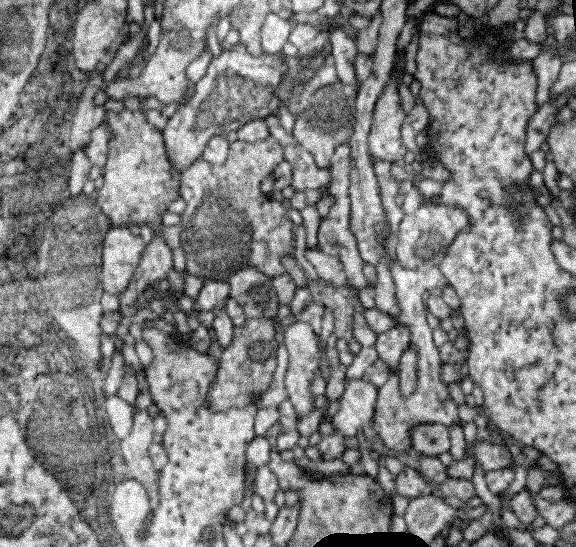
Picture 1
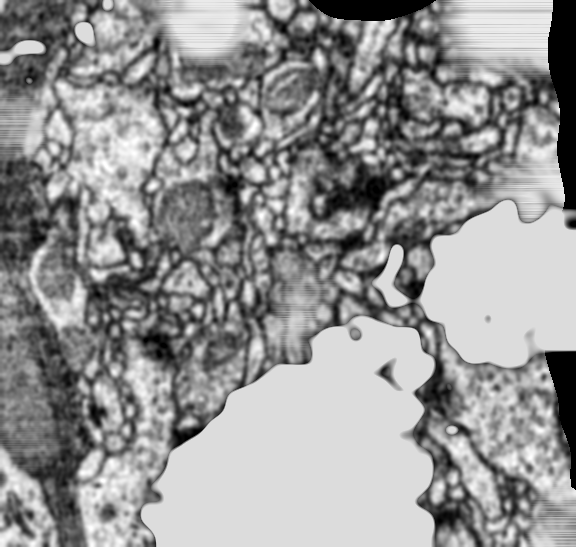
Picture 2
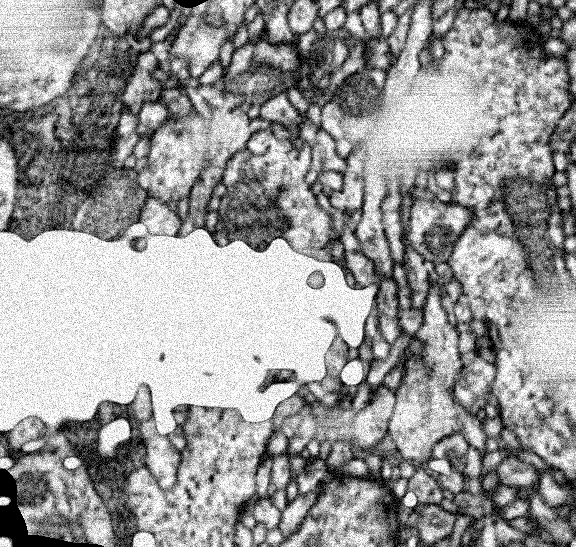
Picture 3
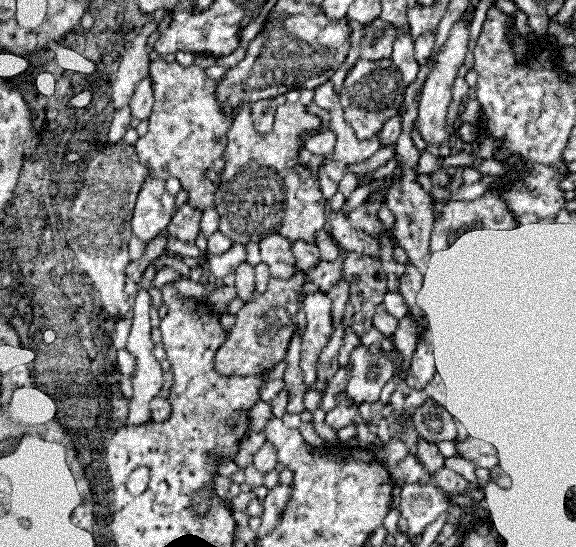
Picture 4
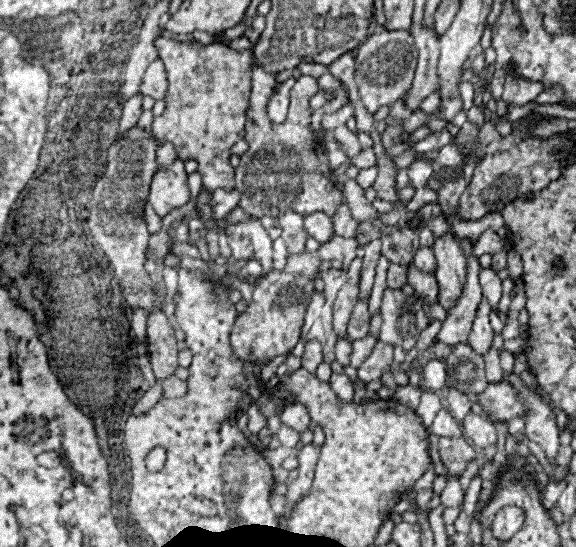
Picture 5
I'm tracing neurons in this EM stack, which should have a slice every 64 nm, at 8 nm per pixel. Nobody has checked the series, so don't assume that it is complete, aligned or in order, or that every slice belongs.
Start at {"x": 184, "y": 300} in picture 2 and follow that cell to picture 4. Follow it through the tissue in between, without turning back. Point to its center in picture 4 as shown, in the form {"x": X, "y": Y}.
{"x": 221, "y": 265}

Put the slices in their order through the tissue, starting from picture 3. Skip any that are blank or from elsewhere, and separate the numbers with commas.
3, 1, 4, 5, 2

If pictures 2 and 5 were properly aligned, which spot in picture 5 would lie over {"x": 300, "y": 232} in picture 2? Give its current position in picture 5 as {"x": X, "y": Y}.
{"x": 385, "y": 201}

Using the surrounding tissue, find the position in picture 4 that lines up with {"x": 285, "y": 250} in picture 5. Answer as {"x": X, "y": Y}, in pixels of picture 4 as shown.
{"x": 266, "y": 273}

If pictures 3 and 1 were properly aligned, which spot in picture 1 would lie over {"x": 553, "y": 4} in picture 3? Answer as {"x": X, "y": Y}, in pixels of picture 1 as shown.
{"x": 520, "y": 3}

